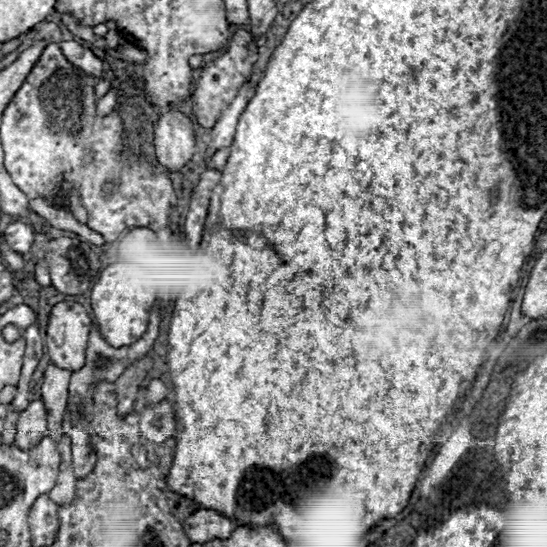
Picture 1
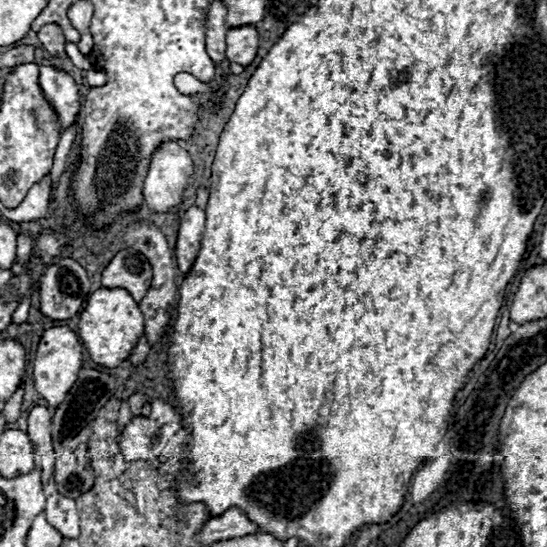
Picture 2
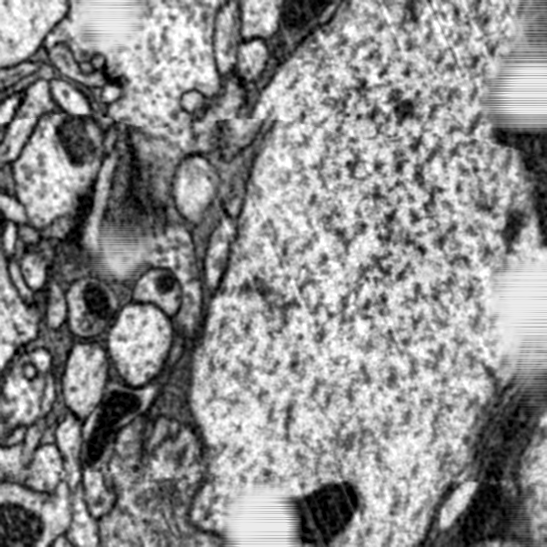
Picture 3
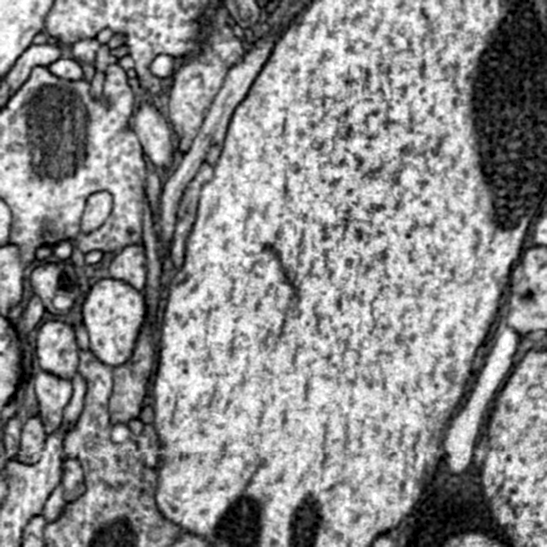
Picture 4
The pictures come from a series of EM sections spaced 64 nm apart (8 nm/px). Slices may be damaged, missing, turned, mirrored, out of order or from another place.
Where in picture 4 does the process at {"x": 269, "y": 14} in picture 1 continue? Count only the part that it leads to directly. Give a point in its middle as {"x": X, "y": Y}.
{"x": 242, "y": 7}

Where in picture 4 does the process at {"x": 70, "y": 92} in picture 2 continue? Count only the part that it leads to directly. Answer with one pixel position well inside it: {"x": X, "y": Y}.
{"x": 67, "y": 69}

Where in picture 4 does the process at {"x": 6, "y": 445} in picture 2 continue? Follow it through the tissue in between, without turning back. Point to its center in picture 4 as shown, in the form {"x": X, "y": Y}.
{"x": 33, "y": 440}

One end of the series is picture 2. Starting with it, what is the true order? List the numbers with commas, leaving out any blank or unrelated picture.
2, 3, 1, 4

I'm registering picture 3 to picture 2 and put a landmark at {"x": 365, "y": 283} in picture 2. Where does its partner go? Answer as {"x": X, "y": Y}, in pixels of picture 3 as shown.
{"x": 395, "y": 308}

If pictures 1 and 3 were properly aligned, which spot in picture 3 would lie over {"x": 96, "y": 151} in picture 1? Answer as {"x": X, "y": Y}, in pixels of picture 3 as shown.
{"x": 113, "y": 192}

